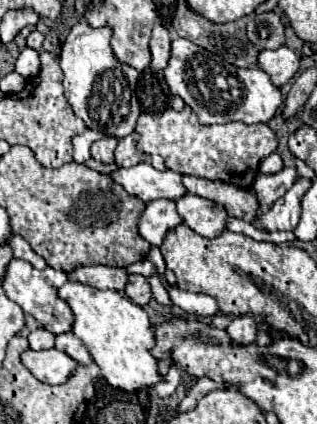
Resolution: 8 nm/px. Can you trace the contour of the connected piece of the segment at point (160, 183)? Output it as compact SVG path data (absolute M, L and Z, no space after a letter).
M139 163L129 169L119 169L117 173L109 175L113 181L125 187L129 195L143 199L145 203L155 199L181 199L187 191L181 183L181 173L175 171L157 171L149 163Z

